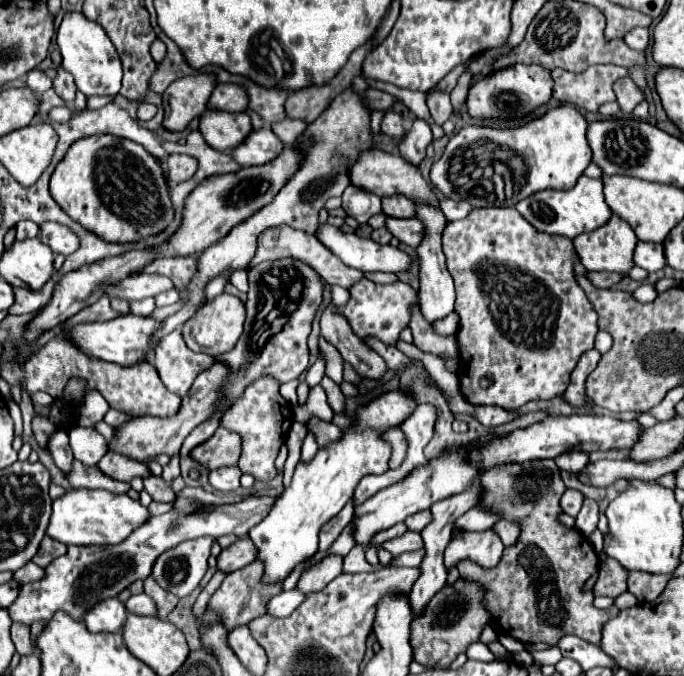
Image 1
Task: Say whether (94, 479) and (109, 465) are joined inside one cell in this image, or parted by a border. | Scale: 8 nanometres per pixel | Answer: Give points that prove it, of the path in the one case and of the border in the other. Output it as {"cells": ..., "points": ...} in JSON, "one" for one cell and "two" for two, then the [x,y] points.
{"cells":"two","points":[[96,467],[109,478],[115,479],[116,481],[129,482]]}

